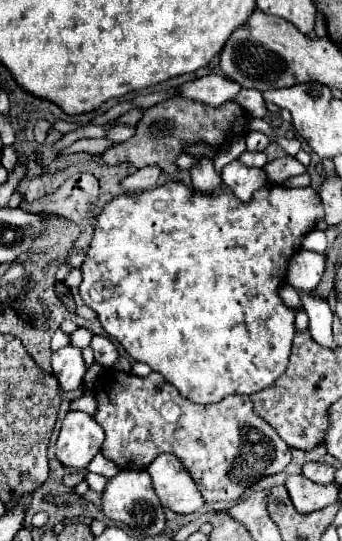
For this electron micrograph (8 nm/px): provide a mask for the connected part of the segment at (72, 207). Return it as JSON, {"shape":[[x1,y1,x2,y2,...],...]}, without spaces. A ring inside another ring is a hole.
{"shape":[[72,174,54,194,50,194,48,198,40,198,40,200,34,200,34,202,26,202,22,200,20,206,32,210,32,212,40,212,40,204,44,204,44,212,54,212,54,214,62,214,64,218,68,220,74,220,80,228,82,228,82,234,80,238,76,240,74,248,71,248,68,252,66,263,71,268,77,268,82,265,86,257,86,250,90,246,90,238,94,236,94,210,96,210,96,202,98,202,98,194,100,194,100,186,98,186,98,180,92,176,92,174]]}

